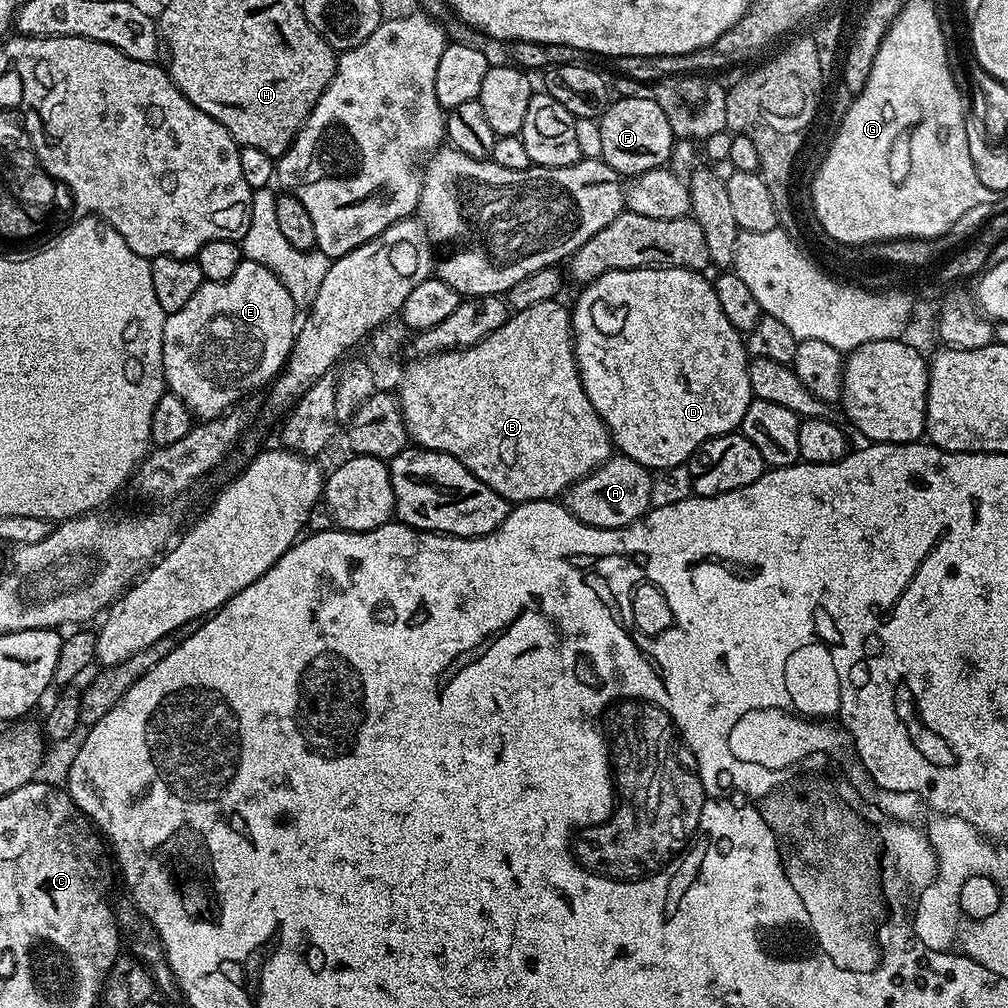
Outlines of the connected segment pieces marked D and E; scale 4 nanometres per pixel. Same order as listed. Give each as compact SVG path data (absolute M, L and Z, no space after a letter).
M635 268L634 270L614 270L607 272L598 277L593 284L585 284L579 289L580 297L576 300L576 305L571 305L570 315L572 317L572 343L576 349L576 365L578 366L578 374L582 382L582 390L586 390L586 398L590 398L590 406L594 406L594 410L602 418L602 422L608 428L608 434L612 437L612 443L623 455L634 458L634 462L638 462L642 467L655 470L657 468L673 468L679 464L687 465L688 459L694 454L694 450L698 450L698 446L702 446L710 438L721 436L727 432L737 431L742 422L742 418L746 414L746 410L753 400L753 394L750 390L750 378L748 377L748 349L746 347L745 337L737 328L730 326L730 322L726 318L726 314L722 314L722 305L718 303L718 294L711 279L707 280L704 274L700 272L692 272L689 268Z
M241 259L238 270L228 280L204 282L200 289L182 306L164 318L162 362L167 391L173 392L201 421L222 415L241 397L271 385L280 375L298 331L298 309L290 290L266 266L253 260Z

